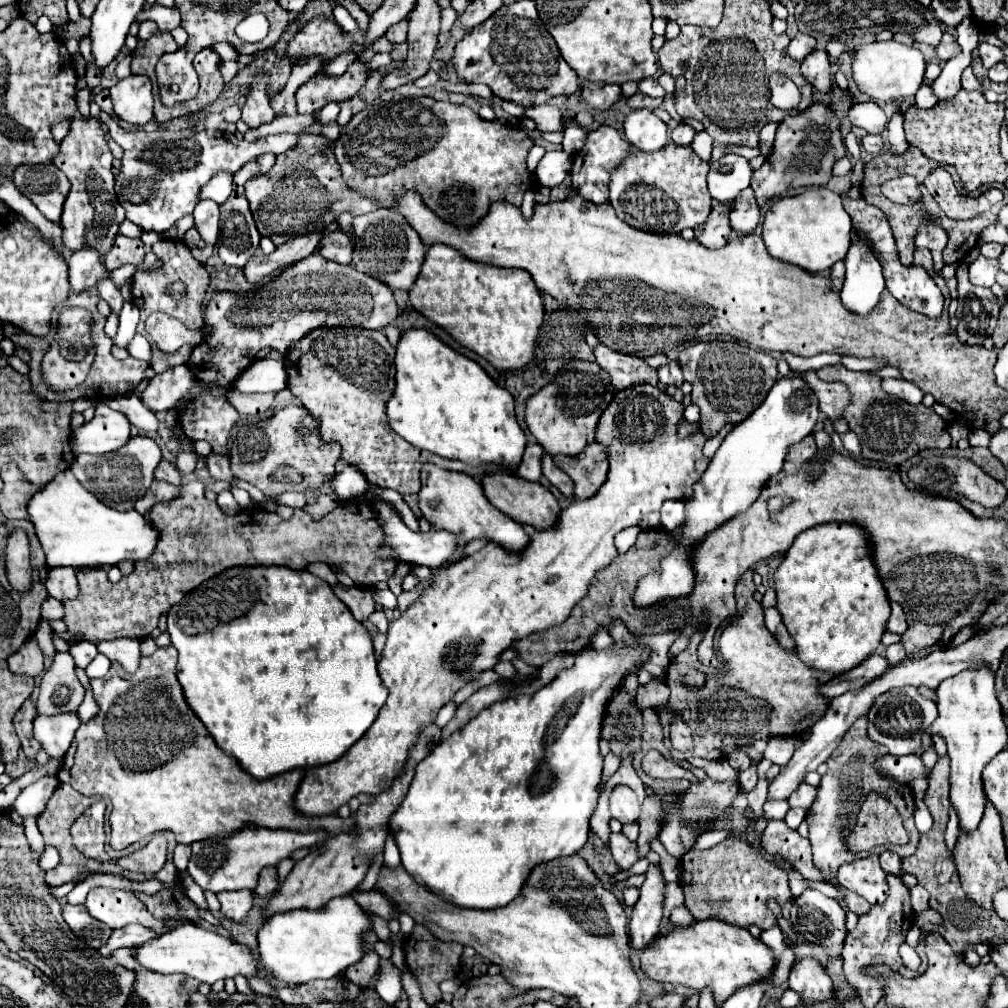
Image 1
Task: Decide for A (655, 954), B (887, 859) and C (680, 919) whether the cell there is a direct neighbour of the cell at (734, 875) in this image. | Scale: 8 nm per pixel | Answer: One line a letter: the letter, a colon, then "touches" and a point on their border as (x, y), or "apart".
A: touches (723, 920)
B: apart
C: touches (690, 913)

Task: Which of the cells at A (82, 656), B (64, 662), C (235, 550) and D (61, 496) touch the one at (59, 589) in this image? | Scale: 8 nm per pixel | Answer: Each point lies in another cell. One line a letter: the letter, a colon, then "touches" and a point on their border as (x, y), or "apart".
A: apart
B: apart
C: touches (77, 588)
D: touches (63, 566)

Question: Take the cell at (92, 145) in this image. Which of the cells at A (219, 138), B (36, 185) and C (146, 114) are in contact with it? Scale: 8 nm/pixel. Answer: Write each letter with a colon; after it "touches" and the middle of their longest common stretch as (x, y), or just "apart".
A: touches (118, 198)
B: touches (68, 190)
C: apart

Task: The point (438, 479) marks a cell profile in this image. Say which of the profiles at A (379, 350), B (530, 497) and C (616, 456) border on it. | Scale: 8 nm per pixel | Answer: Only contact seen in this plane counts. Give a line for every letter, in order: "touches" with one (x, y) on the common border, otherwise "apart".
A: touches (450, 468)
B: touches (496, 507)
C: touches (507, 549)

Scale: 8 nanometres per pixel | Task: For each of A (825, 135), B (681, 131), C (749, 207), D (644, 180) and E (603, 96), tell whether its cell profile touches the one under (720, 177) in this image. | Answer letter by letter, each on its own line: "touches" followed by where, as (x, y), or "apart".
A: touches (751, 178)
B: apart
C: touches (739, 193)
D: touches (707, 183)
E: apart

